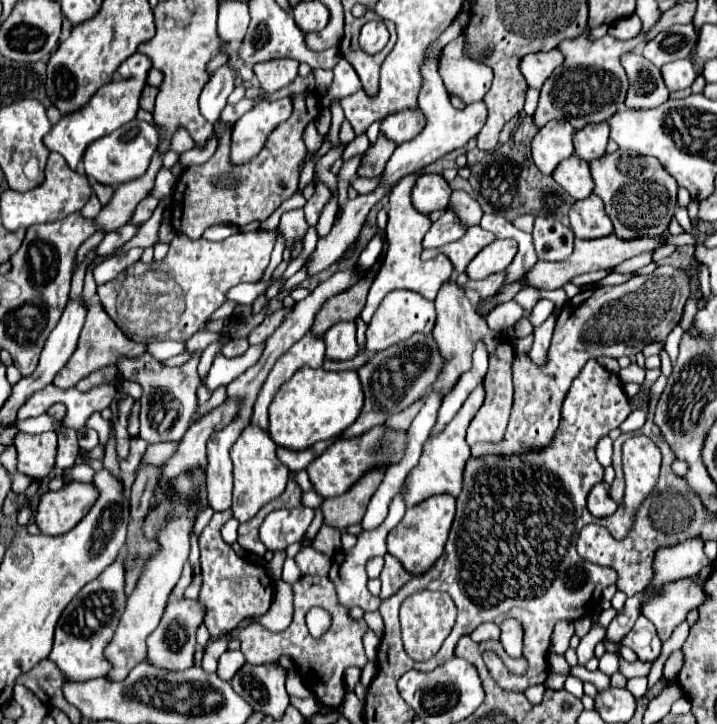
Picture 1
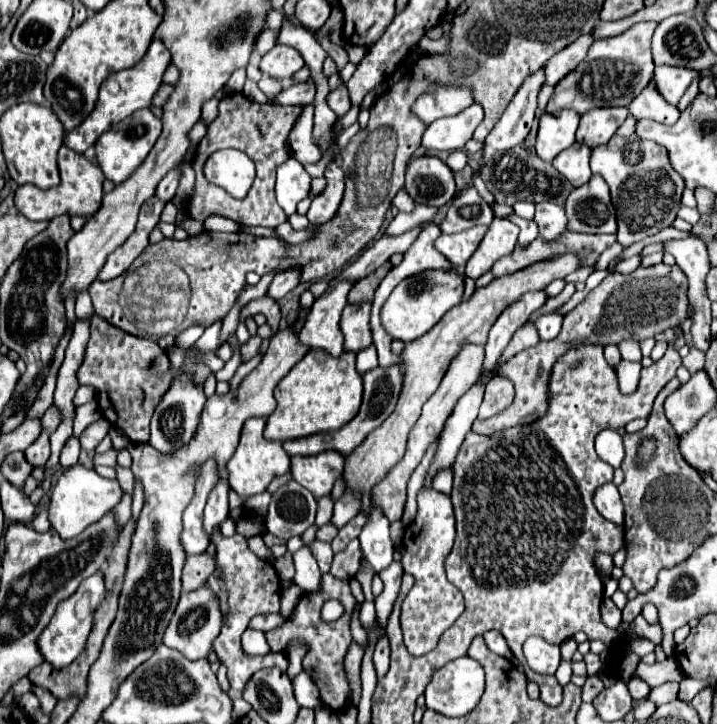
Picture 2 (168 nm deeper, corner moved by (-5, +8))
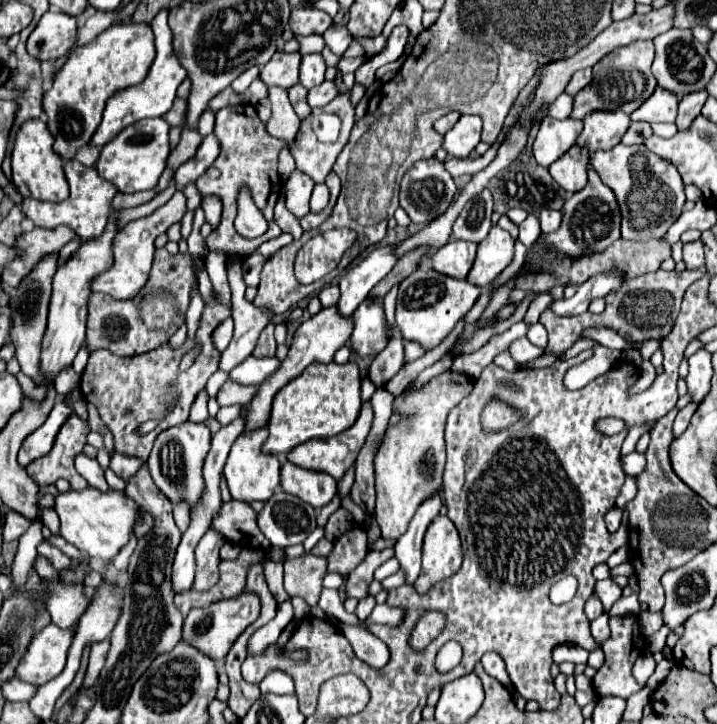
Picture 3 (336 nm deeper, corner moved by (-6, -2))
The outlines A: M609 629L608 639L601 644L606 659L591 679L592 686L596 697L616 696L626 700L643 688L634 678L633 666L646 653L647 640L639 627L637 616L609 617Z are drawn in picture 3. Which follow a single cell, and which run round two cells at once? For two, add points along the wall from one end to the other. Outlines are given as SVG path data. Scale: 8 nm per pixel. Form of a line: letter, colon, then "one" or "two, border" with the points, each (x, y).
A: one

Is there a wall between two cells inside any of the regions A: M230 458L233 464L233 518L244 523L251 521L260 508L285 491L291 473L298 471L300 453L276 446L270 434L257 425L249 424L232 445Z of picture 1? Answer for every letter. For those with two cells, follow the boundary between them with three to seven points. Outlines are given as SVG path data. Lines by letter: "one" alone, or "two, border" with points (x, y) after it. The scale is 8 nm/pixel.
A: two, border (277, 446), (277, 458), (290, 474)

